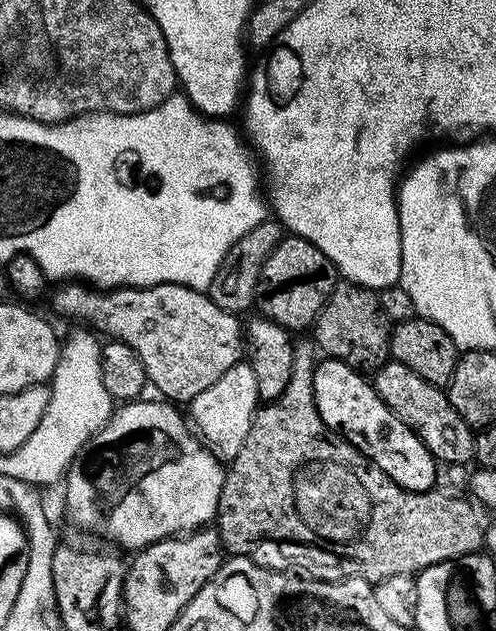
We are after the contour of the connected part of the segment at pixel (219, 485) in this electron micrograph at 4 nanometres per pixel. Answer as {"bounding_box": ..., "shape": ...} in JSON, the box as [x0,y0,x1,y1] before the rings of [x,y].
{"bounding_box":[62,399,225,551],"shape":[[[144,399],[129,400],[120,404],[112,412],[111,417],[97,431],[94,437],[90,437],[87,446],[75,456],[73,464],[67,468],[65,474],[65,484],[62,486],[63,497],[67,500],[67,517],[79,529],[84,529],[87,533],[92,533],[95,537],[104,537],[107,541],[112,541],[120,550],[131,549],[138,551],[153,544],[155,541],[163,541],[167,537],[182,535],[192,531],[198,531],[204,527],[210,526],[216,520],[219,512],[219,500],[223,490],[223,478],[225,476],[225,465],[222,460],[196,434],[189,424],[188,418],[178,413],[176,406],[166,399],[159,401],[143,401]]]}

